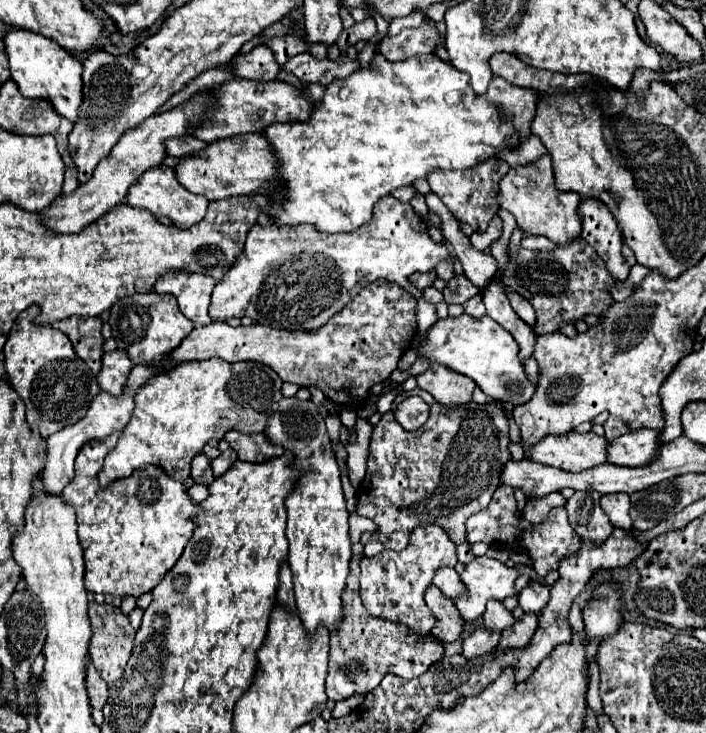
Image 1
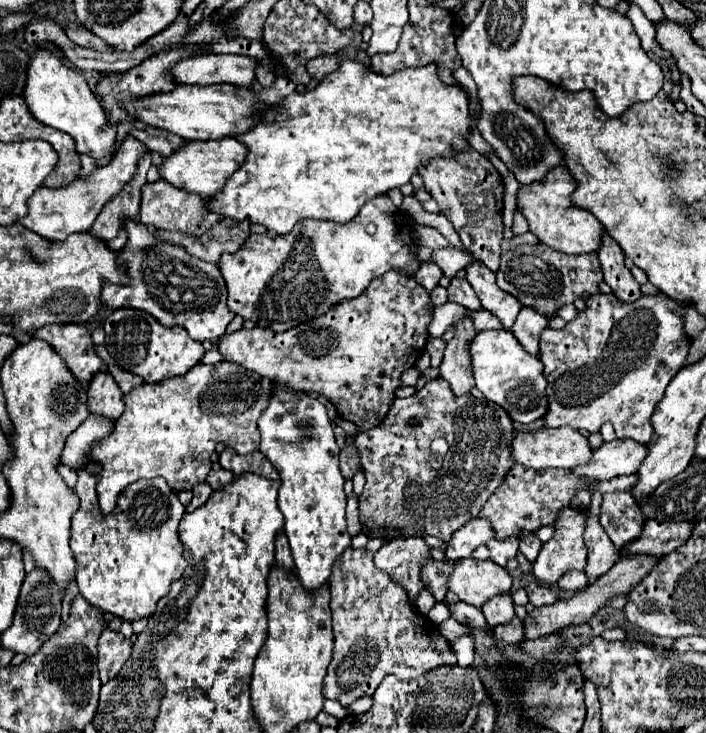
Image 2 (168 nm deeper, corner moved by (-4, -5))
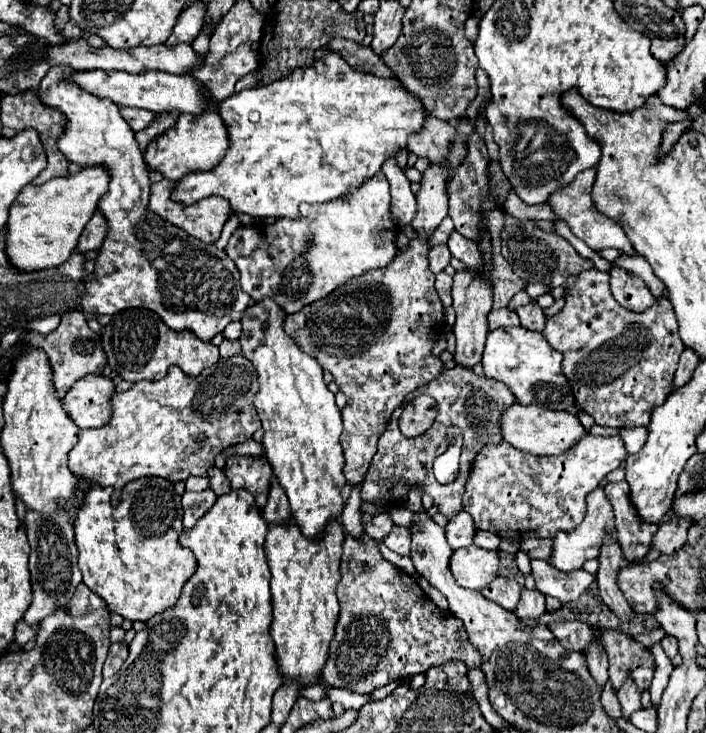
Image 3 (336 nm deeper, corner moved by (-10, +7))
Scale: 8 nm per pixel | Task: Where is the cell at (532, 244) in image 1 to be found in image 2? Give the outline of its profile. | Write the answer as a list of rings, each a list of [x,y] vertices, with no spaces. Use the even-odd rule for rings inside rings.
[[[447,246],[447,248],[437,248],[431,254],[431,260],[437,262],[443,268],[443,274],[447,278],[455,278],[455,274],[459,270],[463,270],[469,262],[479,261],[472,256],[465,256],[459,248],[455,246]]]

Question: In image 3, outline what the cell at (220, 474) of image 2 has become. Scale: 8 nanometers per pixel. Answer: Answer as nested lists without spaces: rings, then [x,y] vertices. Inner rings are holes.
[[[213,466],[211,472],[209,472],[209,486],[211,486],[211,490],[213,490],[217,496],[227,494],[227,492],[231,490],[231,484],[229,484],[225,472],[223,472],[221,468],[217,468],[217,466]]]

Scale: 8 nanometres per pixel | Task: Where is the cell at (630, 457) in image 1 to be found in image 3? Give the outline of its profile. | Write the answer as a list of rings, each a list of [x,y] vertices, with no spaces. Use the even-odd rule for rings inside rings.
[[[585,434],[569,452],[561,456],[533,456],[523,450],[513,448],[503,442],[497,446],[485,446],[475,458],[469,482],[463,494],[465,512],[469,512],[479,530],[487,530],[497,534],[499,538],[507,538],[513,542],[521,542],[525,538],[555,538],[557,530],[573,530],[585,516],[585,498],[591,490],[599,486],[599,482],[611,470],[619,468],[619,464],[627,458],[625,444],[619,436],[593,436]],[[501,446],[509,446],[501,454]]]

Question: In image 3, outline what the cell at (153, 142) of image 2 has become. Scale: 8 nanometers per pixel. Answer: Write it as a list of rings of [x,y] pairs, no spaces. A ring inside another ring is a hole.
[[[121,108],[121,114],[135,132],[147,128],[155,120],[153,112],[143,112],[143,110],[137,110],[137,108]]]

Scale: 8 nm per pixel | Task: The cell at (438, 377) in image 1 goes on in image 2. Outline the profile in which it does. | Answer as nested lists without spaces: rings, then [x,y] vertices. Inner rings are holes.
[[[469,316],[457,320],[453,326],[455,326],[455,336],[447,342],[439,372],[441,378],[445,378],[451,384],[451,390],[457,396],[461,396],[475,386],[471,358],[469,358],[469,342],[477,336],[477,330]]]

